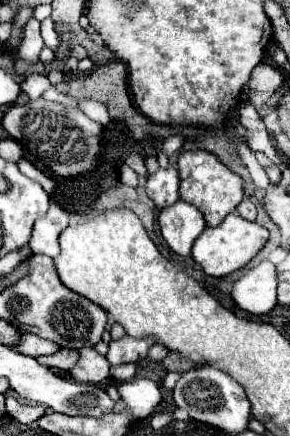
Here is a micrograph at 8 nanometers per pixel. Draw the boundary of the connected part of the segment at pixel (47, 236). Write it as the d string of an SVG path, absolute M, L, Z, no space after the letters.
M53 201L46 217L42 217L34 223L34 231L32 231L32 237L28 243L32 253L56 257L60 253L58 235L62 233L62 229L66 225L68 225L68 213L62 207L58 207L56 201Z

